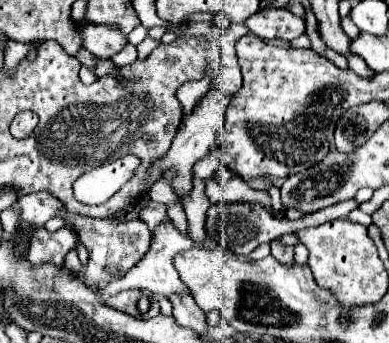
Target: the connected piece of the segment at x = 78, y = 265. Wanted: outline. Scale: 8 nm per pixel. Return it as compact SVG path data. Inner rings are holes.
M76 249L68 253L68 257L65 257L64 267L70 272L74 273L78 277L83 277L82 263L80 262L78 255L76 255Z

